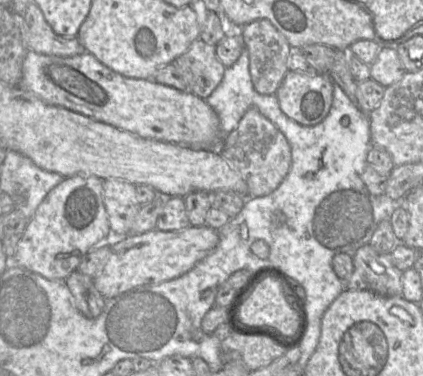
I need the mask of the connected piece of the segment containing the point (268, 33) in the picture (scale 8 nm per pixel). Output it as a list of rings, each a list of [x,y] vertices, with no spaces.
[[[268,19],[254,20],[239,29],[249,52],[249,72],[254,89],[263,95],[276,94],[284,76],[289,71],[288,59],[292,47]]]

